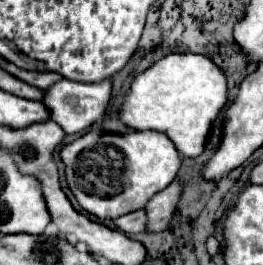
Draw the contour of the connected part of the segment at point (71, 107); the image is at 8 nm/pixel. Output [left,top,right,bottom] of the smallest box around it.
[43,79,111,133]

